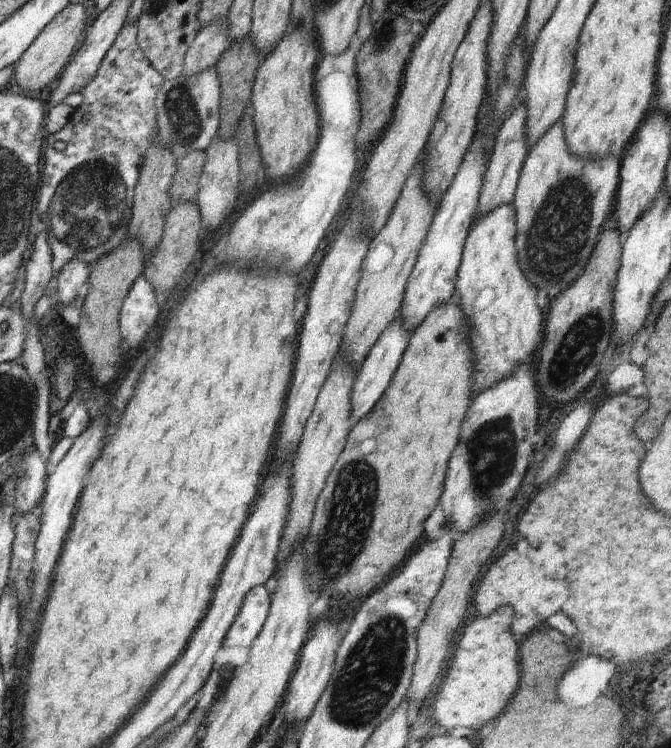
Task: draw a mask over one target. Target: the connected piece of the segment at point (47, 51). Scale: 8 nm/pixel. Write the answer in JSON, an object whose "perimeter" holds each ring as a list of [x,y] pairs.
{"perimeter":[[[70,3],[69,6],[56,16],[32,45],[22,54],[22,57],[16,64],[16,69],[13,74],[17,76],[16,80],[25,91],[43,90],[54,79],[59,78],[63,72],[64,67],[69,64],[72,53],[76,50],[76,44],[80,42],[82,32],[87,28],[86,8],[82,3]]]}

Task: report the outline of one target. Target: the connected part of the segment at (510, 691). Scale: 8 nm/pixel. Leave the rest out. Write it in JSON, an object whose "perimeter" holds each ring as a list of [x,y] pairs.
{"perimeter":[[[505,605],[489,616],[476,616],[456,639],[448,661],[448,676],[441,679],[434,694],[434,720],[449,732],[456,727],[480,730],[504,711],[515,694],[521,668],[519,647],[511,632],[514,618],[515,611]]]}

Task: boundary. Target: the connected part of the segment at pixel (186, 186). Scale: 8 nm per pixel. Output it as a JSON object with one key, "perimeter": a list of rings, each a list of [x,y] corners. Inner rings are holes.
{"perimeter":[[[202,150],[192,151],[180,160],[171,185],[172,204],[196,200],[205,161],[205,152]]]}

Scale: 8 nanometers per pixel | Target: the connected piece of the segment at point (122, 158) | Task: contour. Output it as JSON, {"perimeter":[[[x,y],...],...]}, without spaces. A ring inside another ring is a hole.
{"perimeter":[[[137,21],[128,22],[120,30],[112,47],[101,61],[96,75],[80,92],[84,101],[75,108],[74,116],[71,117],[72,132],[70,126],[66,126],[60,133],[46,135],[46,162],[41,174],[40,203],[37,210],[40,220],[46,224],[50,234],[48,246],[51,247],[55,271],[60,271],[65,263],[73,261],[93,265],[101,257],[105,258],[107,253],[119,247],[128,236],[140,168],[144,163],[146,150],[158,132],[155,101],[159,89],[165,82],[138,47],[137,33]],[[90,124],[108,130],[110,134],[88,132]]]}

